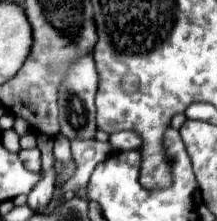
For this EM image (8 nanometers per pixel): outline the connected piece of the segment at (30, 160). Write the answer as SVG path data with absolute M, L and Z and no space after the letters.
M38 147L22 149L18 155L20 155L20 159L22 159L22 163L26 165L28 171L34 171L34 173L40 171L40 149Z

